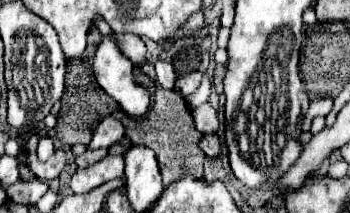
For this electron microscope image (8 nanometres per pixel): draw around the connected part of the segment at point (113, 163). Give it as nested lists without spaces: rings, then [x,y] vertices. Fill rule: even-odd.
[[[105,156],[93,166],[77,168],[77,172],[71,178],[71,190],[73,194],[85,194],[109,180],[123,176],[123,156]]]

